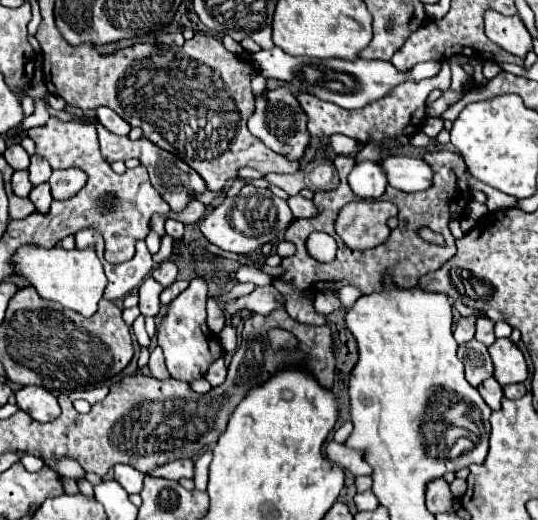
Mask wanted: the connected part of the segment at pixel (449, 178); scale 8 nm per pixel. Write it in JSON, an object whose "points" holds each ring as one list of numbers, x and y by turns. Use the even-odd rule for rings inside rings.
{"points":[[448,149,426,153,424,159,430,163,430,167,434,171,432,189,418,191,418,193,404,193,404,191,398,191,394,187,388,187,386,193,382,195,382,199,392,201,400,209,398,227,390,233,390,237,382,245,366,249,366,251,350,251,346,245,342,245,343,241,338,238,334,229,338,211,348,203,348,191,344,191,340,187,334,189,334,191,316,191,314,193,314,203,320,207,320,215,314,217,314,219,294,219,292,225,286,229,284,239,292,241,296,245,296,255,282,261,282,267,286,269,282,279,290,281,298,289,316,289,316,291,322,291,322,289,336,291,344,285,356,285,362,293,368,295,368,293,376,293,376,291,384,289,384,275,386,273,390,275,390,279,396,287,412,289,412,287,416,287,418,279,424,273,440,269,440,265,444,265,444,261,454,257,454,253,456,253,454,237,448,229,448,219,450,217,462,219,466,215,464,209,466,209,468,199,470,199,470,187,468,187,470,173,466,169,464,159,460,155,448,151],[422,227,428,227,434,233,440,233,446,239,446,243,440,247,440,245,424,241,418,235,418,231],[314,231,324,231,324,233,328,233,328,235,339,240,341,245,338,245,336,259,332,263,320,263,320,261,314,261,308,255,306,239]]}

